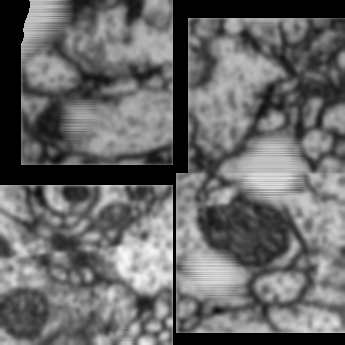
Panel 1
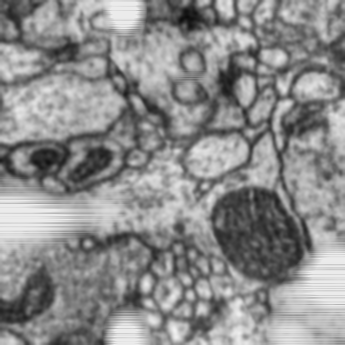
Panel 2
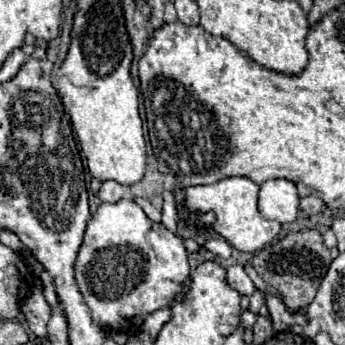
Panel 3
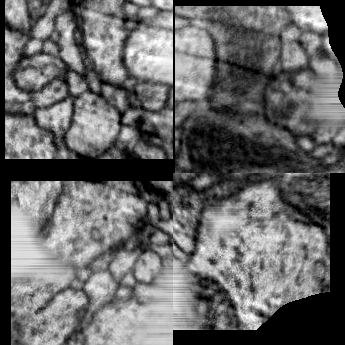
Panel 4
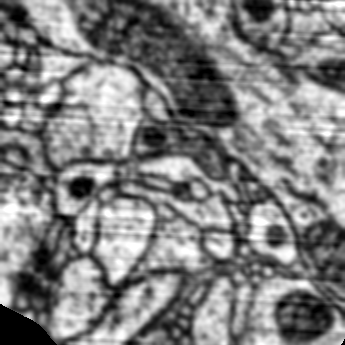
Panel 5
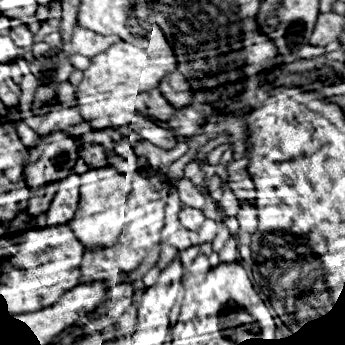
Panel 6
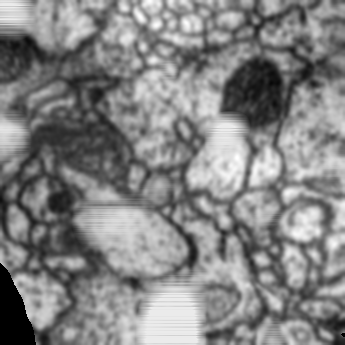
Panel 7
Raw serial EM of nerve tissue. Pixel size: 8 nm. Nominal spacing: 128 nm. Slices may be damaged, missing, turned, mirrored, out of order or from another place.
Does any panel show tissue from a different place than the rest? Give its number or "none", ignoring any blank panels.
3

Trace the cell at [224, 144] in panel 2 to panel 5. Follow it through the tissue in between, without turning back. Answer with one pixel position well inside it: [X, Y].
[127, 225]

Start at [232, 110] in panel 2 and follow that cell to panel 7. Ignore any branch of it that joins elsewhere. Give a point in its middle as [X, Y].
[256, 208]

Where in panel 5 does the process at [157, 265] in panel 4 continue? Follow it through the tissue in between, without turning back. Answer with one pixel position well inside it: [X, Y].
[223, 245]

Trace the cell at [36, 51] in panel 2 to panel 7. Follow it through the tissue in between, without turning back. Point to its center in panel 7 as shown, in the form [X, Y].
[38, 298]

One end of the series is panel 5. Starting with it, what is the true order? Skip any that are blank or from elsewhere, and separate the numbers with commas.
5, 6, 4, 7, 1, 2

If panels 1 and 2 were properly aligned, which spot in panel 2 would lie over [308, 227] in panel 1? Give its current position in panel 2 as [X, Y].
[321, 230]

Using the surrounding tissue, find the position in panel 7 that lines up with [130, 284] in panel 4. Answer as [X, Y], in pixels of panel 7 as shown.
[211, 17]

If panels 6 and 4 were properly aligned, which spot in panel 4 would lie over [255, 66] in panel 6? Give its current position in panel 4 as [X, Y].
[255, 123]

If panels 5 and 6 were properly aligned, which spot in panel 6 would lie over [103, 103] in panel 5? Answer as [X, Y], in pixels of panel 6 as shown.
[110, 82]

